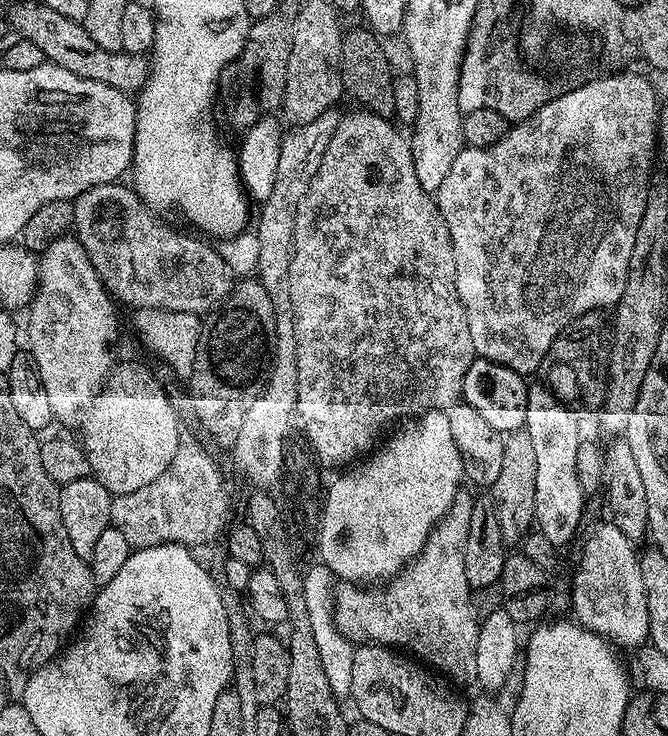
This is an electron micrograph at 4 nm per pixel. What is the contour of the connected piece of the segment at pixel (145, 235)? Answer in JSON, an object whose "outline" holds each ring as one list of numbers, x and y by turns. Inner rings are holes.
{"outline":[[113,182,103,184,102,186,94,186,90,190,86,190,82,195,76,197,72,201,73,204,73,222,71,227,74,229,74,236,80,241,82,247,85,248,86,254,89,256,90,262,93,263,94,270,100,276,101,283,107,288,110,297,119,299,124,304,129,304,129,309,137,308,160,308,164,312,194,312,197,314,208,314,213,311,214,306,219,305,220,301,228,296,230,291,229,273,224,266,224,260,221,258,219,251,215,247,211,248,203,239,197,238,195,235,183,236,180,232,175,232,168,224,159,224,157,217,147,208,144,201,136,195,135,191,127,183]]}

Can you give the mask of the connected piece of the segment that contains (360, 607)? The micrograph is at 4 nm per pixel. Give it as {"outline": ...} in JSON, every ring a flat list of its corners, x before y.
{"outline":[[457,494,444,519,432,529,420,555,399,576,391,577,381,592,372,592,376,590,347,582,341,583,335,589,335,617,338,630,357,645,387,644,419,658,445,677,453,676,458,683,472,686,476,684,478,674,480,625,478,616,472,613,474,592,466,582,466,534,470,534,470,510,474,500,464,495]]}

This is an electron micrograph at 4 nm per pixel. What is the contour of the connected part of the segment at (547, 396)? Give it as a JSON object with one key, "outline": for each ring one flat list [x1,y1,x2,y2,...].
{"outline":[[537,382,529,387,528,397,526,398,526,422,523,426,523,431,530,434,530,438,534,442,534,463,537,464,538,470,536,471,536,477,534,478,534,506,536,507,536,523,535,527,540,531,542,535,546,535,552,538,557,545,563,546,572,535,580,528,580,519,584,516,584,499,586,499,586,493,584,487,578,482,578,446,582,439,582,433,580,433,580,424,576,421,577,413,573,409,569,408,567,404,561,404,560,399,553,394,543,383]]}

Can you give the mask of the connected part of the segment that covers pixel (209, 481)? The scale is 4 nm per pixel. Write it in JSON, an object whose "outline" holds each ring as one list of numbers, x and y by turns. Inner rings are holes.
{"outline":[[181,443,170,466,134,494,112,497,111,527,122,530,133,549,159,544,208,544,225,529,228,492,212,456,200,444]]}

